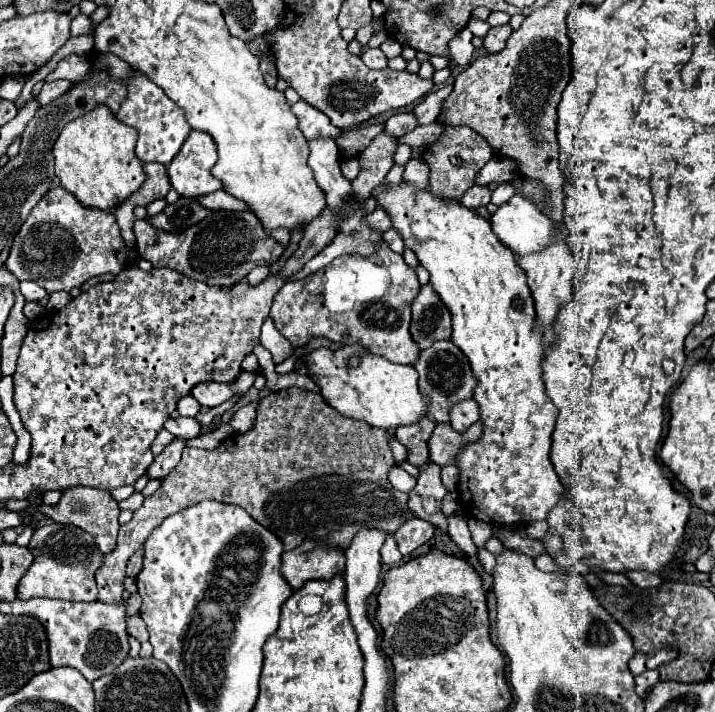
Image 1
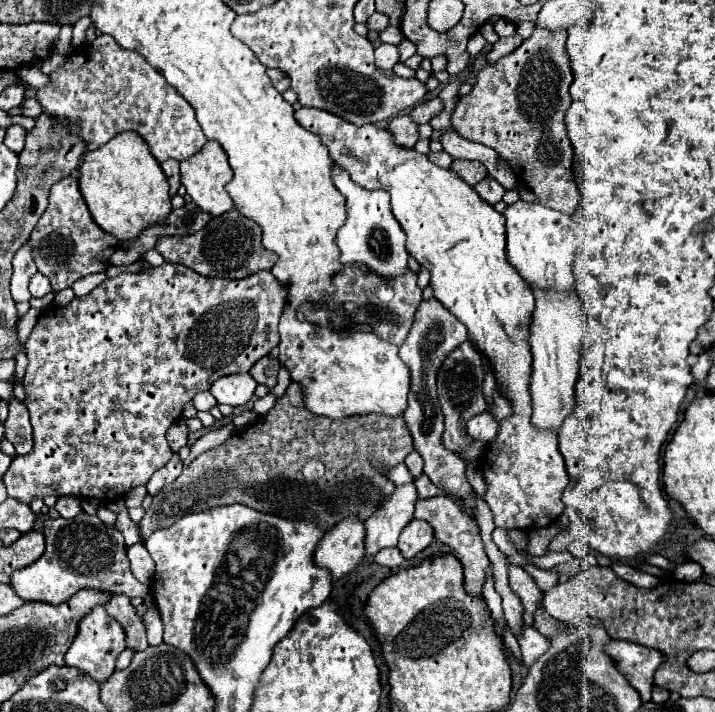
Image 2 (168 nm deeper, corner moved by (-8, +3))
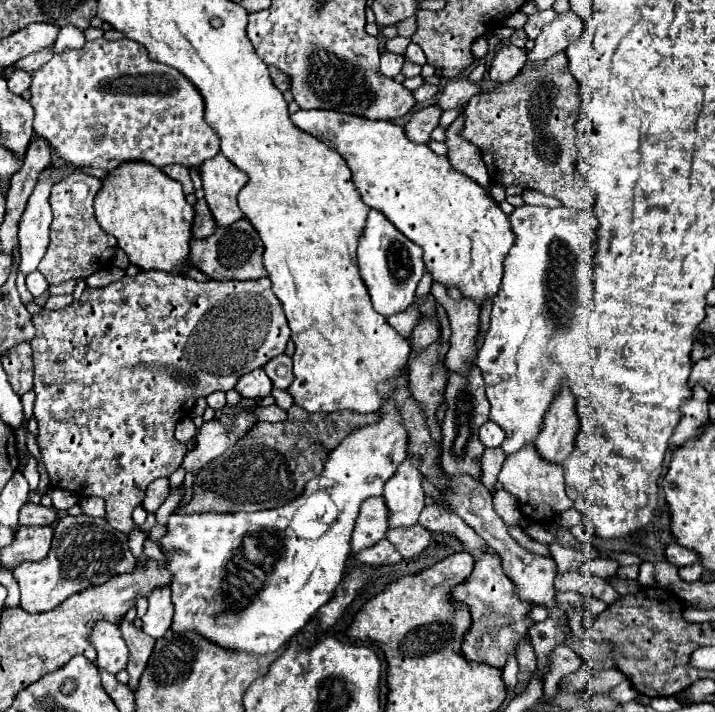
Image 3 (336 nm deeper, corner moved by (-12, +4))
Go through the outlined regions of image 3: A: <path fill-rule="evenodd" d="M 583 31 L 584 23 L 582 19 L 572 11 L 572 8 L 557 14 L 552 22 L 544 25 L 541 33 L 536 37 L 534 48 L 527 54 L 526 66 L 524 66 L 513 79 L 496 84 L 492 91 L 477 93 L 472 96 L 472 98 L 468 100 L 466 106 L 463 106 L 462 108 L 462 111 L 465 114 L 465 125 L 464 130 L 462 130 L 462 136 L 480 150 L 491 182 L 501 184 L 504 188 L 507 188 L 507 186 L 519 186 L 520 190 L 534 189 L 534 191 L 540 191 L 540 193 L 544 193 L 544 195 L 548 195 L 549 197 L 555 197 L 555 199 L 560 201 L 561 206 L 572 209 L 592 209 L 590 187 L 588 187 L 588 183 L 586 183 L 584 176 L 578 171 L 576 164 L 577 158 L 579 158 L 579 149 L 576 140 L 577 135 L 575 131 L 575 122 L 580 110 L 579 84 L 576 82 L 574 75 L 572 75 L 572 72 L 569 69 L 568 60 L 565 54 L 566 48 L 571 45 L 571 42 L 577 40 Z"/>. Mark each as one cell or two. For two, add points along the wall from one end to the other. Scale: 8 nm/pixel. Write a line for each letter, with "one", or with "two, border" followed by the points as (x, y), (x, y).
A: two, border (564, 52), (560, 50), (548, 58), (527, 63)

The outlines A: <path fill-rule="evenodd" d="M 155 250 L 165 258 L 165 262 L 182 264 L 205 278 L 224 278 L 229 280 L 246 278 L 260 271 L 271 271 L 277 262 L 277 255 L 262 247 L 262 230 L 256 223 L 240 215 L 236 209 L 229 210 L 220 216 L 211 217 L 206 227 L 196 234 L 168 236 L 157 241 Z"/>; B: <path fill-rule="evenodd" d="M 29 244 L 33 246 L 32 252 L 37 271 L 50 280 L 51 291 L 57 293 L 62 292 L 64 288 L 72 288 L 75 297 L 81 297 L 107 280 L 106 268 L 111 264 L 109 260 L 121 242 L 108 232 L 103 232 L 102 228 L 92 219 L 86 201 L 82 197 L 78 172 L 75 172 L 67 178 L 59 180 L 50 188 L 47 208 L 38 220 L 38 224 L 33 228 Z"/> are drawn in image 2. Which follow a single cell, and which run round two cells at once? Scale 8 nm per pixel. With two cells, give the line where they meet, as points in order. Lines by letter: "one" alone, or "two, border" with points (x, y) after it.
A: one
B: two, border (105, 271), (80, 277), (70, 287)

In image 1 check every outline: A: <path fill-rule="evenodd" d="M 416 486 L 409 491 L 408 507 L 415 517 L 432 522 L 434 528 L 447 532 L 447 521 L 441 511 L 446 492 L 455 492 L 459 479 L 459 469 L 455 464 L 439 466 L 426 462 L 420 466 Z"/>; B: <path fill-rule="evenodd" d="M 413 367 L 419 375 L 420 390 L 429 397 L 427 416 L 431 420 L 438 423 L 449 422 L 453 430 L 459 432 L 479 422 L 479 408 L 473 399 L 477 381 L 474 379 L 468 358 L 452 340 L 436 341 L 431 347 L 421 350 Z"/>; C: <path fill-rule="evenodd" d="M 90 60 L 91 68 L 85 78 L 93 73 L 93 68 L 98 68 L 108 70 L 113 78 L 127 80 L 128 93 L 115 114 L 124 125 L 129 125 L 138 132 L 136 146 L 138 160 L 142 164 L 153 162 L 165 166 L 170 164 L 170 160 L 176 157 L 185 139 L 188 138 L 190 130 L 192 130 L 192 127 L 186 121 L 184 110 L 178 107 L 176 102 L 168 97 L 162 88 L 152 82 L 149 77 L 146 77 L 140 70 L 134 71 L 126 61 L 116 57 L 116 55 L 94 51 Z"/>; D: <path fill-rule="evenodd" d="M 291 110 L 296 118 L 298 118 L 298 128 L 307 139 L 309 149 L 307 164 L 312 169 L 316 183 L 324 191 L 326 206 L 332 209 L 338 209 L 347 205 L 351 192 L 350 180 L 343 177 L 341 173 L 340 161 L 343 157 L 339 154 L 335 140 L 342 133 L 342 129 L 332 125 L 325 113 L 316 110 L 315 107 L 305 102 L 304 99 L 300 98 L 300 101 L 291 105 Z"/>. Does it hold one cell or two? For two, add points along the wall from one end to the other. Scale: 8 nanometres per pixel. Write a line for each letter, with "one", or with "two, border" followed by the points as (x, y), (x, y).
A: two, border (441, 466), (440, 480), (447, 491)
B: two, border (472, 398), (459, 400), (448, 412), (449, 421)
C: one
D: two, border (334, 138), (327, 135), (307, 139)

